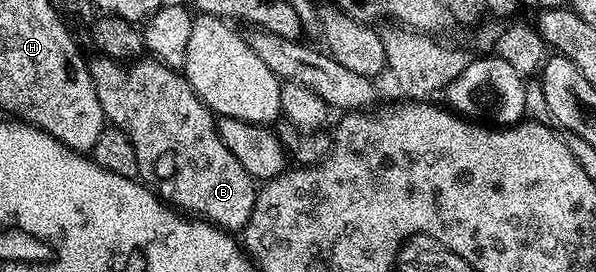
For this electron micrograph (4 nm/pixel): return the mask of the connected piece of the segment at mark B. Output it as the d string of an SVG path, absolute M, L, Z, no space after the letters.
M103 56L87 59L88 71L102 104L105 119L115 129L121 130L134 144L134 156L138 156L138 178L162 202L192 216L199 216L229 232L243 231L250 220L254 208L257 179L251 178L230 153L230 148L222 144L216 131L216 118L204 101L196 95L194 88L179 69L156 61L151 56L141 57L131 64L115 62Z

